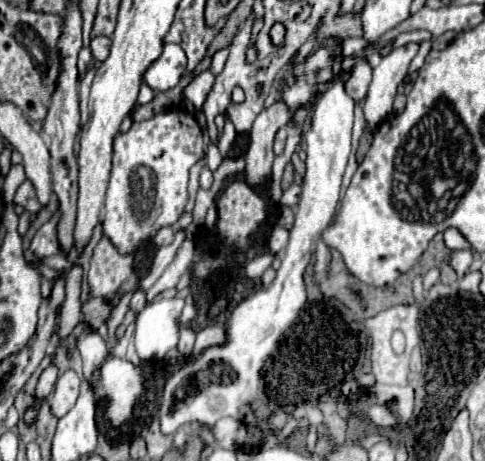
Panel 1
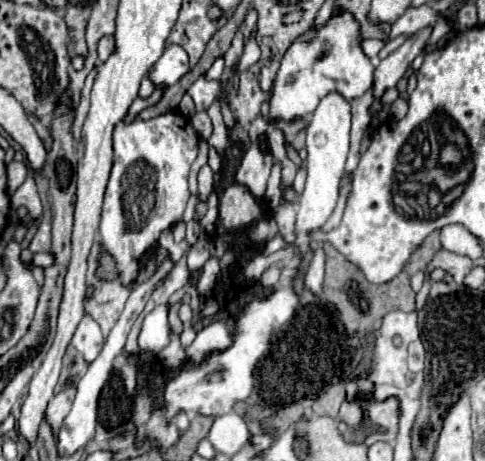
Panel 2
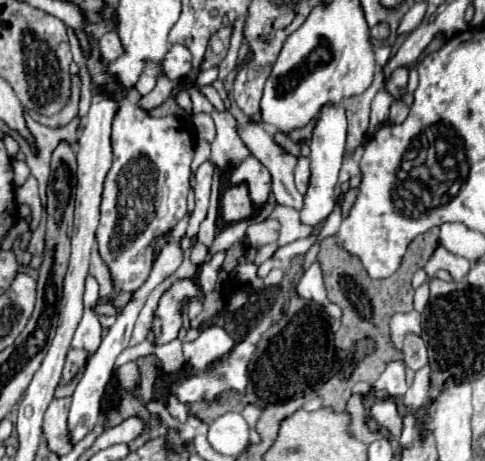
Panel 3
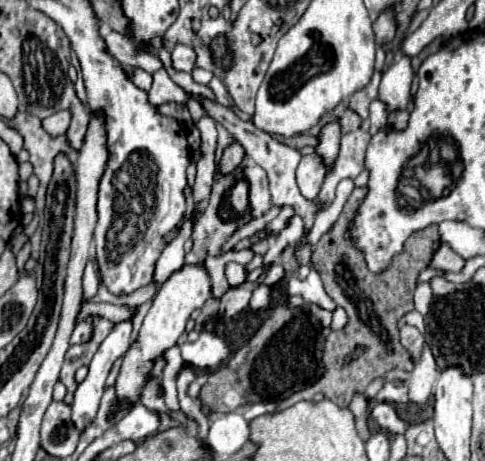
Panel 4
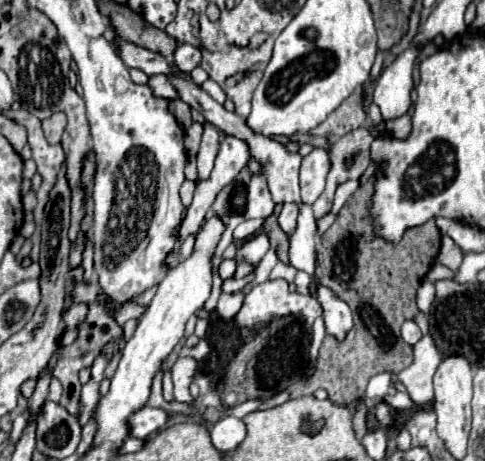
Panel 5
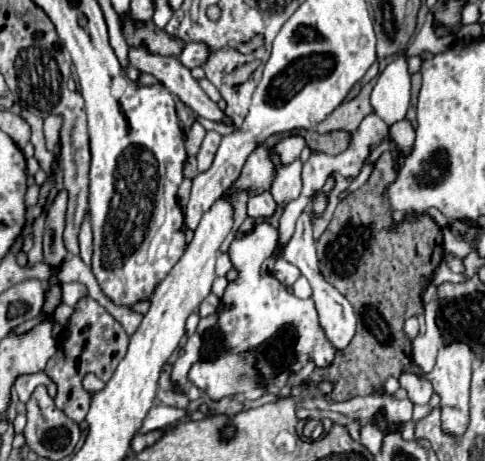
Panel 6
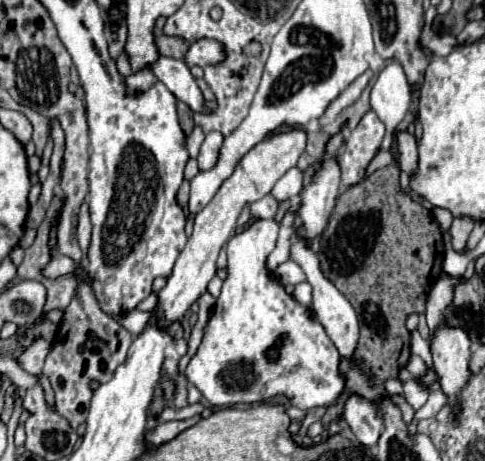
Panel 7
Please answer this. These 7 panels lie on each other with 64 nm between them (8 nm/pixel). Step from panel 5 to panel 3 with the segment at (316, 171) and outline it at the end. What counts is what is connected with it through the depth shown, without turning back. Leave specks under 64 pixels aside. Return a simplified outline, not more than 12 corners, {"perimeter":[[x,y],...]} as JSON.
{"perimeter":[[300,158],[294,170],[296,188],[308,186],[308,158]]}

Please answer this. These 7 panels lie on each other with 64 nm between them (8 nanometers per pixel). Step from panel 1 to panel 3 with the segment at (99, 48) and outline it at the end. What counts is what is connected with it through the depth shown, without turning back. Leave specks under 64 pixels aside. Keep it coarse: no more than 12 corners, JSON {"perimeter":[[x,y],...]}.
{"perimeter":[[114,30],[100,38],[100,58],[104,62],[120,56],[120,38]]}

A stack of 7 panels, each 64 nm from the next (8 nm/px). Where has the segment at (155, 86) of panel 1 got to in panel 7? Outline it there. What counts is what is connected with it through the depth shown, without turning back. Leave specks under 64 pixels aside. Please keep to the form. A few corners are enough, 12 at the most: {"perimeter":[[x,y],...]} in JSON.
{"perimeter":[[216,40],[190,44],[184,62],[188,68],[224,60]]}

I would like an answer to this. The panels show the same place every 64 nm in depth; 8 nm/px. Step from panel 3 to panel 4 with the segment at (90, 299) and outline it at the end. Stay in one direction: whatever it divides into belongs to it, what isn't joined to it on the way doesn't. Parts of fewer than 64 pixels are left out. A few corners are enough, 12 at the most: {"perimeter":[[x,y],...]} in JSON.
{"perimeter":[[94,262],[84,270],[84,300],[96,296],[100,280]]}

